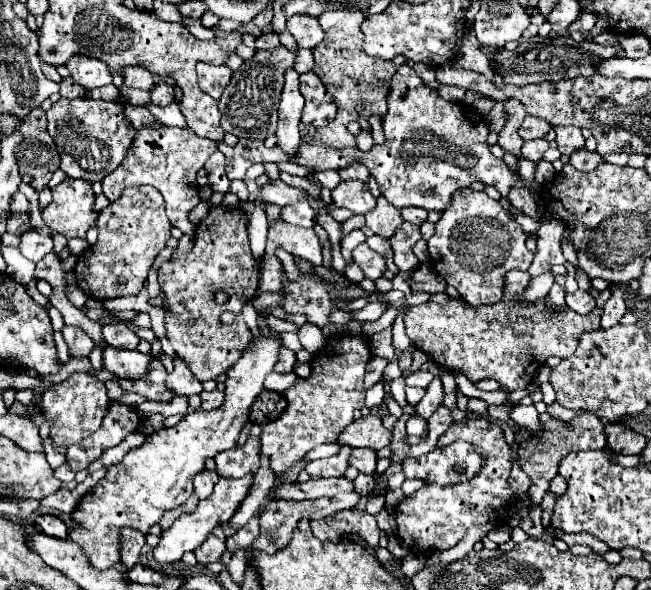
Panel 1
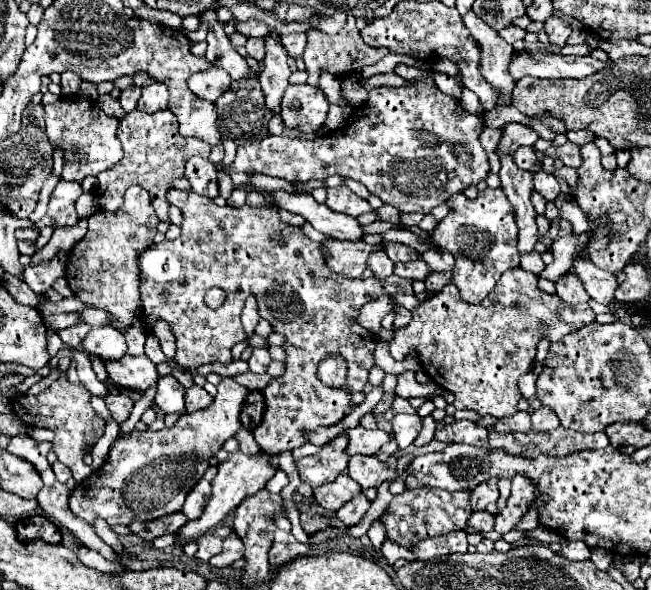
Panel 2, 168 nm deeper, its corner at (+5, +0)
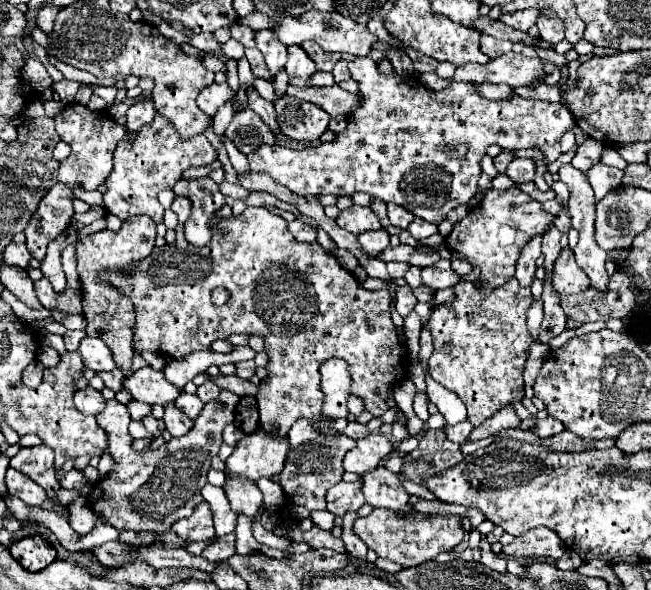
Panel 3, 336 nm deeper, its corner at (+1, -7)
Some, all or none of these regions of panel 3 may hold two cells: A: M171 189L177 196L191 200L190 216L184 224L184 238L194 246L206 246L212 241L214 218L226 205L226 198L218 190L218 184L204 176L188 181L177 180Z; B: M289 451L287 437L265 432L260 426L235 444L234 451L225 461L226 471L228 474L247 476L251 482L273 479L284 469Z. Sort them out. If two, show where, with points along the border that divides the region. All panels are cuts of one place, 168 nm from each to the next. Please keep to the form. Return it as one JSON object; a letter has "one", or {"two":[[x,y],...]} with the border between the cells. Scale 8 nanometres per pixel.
{"A":"one","B":"one"}

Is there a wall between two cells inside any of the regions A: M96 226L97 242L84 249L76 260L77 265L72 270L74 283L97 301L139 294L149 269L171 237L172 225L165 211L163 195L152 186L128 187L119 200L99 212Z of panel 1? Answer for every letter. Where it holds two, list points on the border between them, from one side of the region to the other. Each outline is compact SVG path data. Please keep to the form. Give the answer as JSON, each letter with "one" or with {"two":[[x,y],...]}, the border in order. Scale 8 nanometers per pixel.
{"A":"one"}

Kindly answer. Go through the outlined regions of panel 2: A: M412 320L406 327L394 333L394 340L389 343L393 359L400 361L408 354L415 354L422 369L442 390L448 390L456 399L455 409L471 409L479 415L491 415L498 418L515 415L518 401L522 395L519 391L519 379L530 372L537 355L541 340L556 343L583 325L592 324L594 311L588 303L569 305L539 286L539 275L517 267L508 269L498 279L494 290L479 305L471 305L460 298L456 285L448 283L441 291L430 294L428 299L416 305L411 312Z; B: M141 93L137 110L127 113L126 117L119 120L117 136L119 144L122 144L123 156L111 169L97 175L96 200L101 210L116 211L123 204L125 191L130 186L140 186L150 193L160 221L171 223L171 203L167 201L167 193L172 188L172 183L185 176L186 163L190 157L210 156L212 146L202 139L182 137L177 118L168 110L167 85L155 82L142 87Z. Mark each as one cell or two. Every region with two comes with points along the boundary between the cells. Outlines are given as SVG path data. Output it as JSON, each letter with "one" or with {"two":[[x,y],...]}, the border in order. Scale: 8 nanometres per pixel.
{"A":"one","B":{"two":[[167,109],[157,110],[152,113],[137,110]]}}

